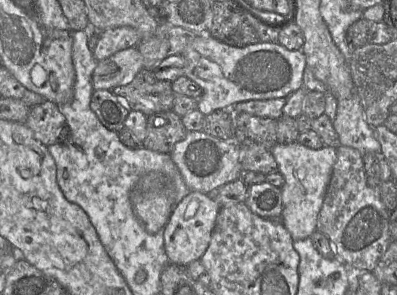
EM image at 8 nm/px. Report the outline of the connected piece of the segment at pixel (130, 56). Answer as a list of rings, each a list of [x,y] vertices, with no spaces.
[[[137,47],[116,52],[98,61],[92,74],[94,90],[112,90],[130,83],[144,68],[144,59]]]

